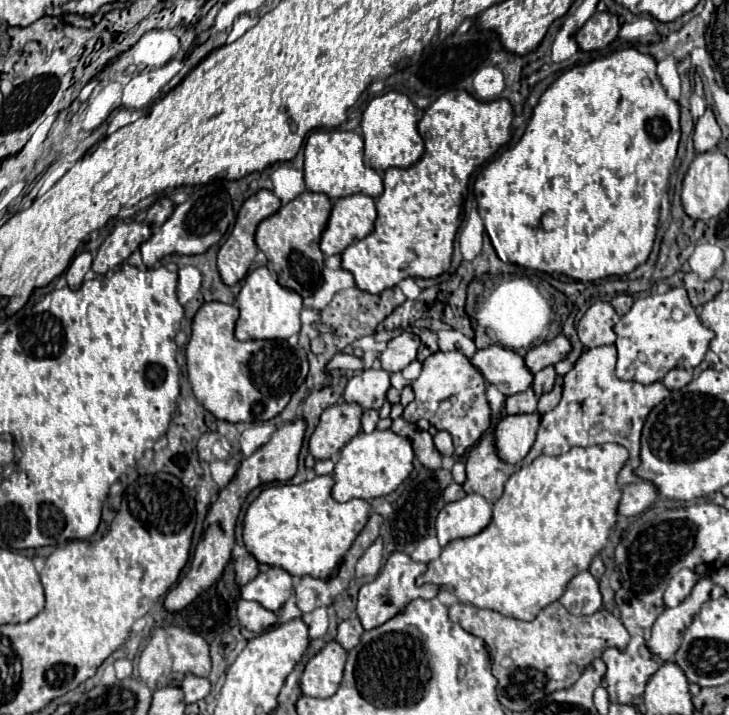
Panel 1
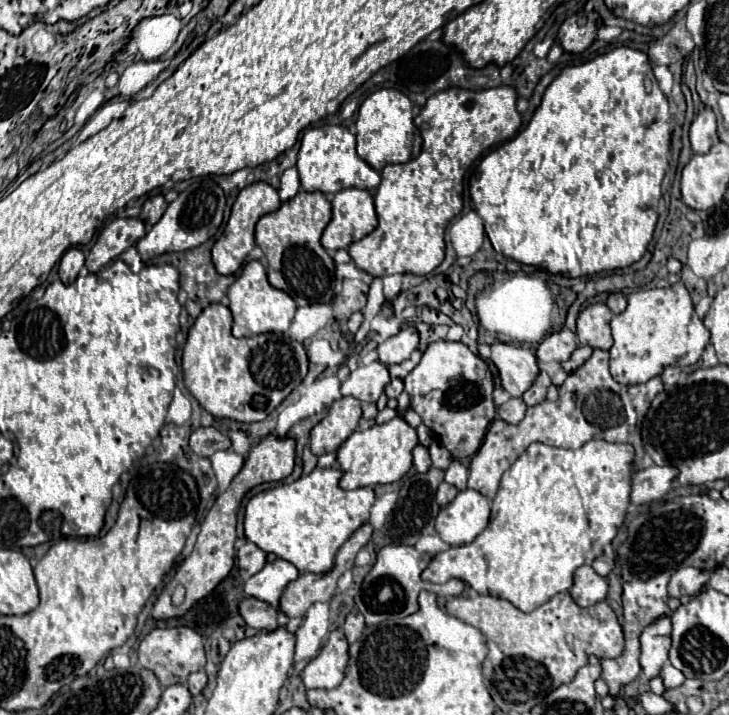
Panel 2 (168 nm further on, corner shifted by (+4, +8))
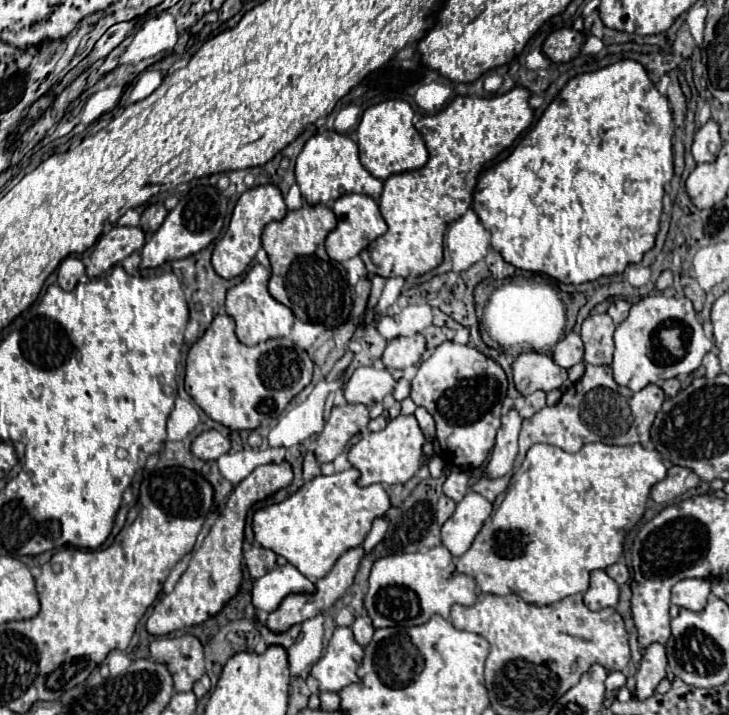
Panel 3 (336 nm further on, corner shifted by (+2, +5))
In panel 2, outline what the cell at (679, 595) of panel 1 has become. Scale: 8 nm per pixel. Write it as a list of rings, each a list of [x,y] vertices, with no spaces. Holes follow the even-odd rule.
[[[692,566],[680,568],[674,572],[674,576],[670,578],[668,584],[668,594],[672,598],[684,598],[684,596],[692,596],[700,590],[700,586],[708,582],[708,572],[706,570],[698,570]]]

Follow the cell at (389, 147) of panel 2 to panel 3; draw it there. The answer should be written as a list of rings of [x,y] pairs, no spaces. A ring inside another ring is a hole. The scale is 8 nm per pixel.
[[[390,99],[384,103],[378,103],[364,111],[362,119],[356,129],[360,163],[376,177],[376,179],[388,179],[396,173],[416,171],[426,165],[428,151],[424,145],[424,139],[416,131],[413,123],[415,112],[400,99]]]

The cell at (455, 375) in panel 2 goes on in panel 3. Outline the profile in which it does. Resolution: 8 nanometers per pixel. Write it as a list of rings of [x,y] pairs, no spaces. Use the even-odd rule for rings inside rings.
[[[444,341],[418,367],[412,379],[412,401],[422,405],[436,421],[436,441],[440,455],[448,465],[478,469],[490,449],[500,427],[500,409],[508,391],[504,369],[474,347]]]

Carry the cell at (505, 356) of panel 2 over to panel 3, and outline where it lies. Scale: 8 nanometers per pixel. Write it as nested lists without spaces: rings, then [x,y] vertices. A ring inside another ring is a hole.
[[[522,353],[520,357],[516,357],[516,361],[512,363],[512,369],[514,369],[514,383],[516,383],[516,389],[526,397],[534,391],[552,391],[552,389],[558,389],[564,381],[566,381],[566,369],[556,365],[554,359],[546,353]]]

